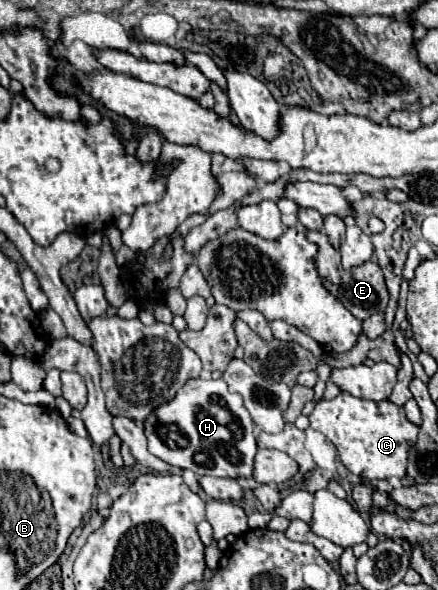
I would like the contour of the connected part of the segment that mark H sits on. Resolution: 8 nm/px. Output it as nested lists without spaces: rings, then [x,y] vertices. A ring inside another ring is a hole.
[[[195,379],[187,381],[187,389],[175,397],[175,401],[169,401],[167,405],[161,405],[151,413],[151,417],[143,423],[145,435],[149,441],[149,451],[163,459],[169,465],[181,467],[181,469],[191,469],[197,477],[229,477],[229,479],[249,479],[253,475],[253,459],[257,453],[257,441],[255,441],[255,425],[251,421],[249,411],[243,405],[243,397],[231,395],[227,389],[227,383],[223,379]],[[197,453],[207,453],[209,461],[197,463],[195,455]]]

